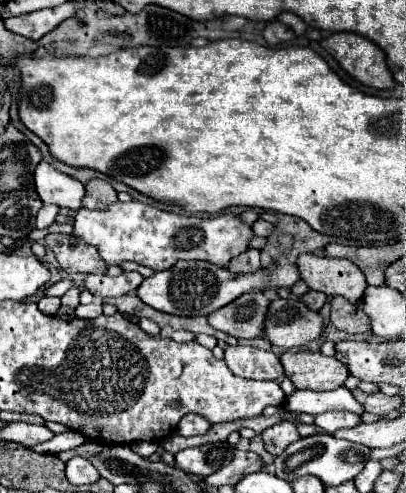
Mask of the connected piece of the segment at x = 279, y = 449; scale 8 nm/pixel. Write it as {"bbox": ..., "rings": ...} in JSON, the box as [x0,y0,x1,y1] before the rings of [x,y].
{"bbox":[262,421,300,455],"rings":[[[280,421],[276,425],[272,425],[270,429],[266,429],[262,433],[262,439],[264,439],[264,445],[266,449],[272,453],[272,455],[282,455],[286,451],[286,447],[294,441],[300,439],[296,427],[288,421]]]}

